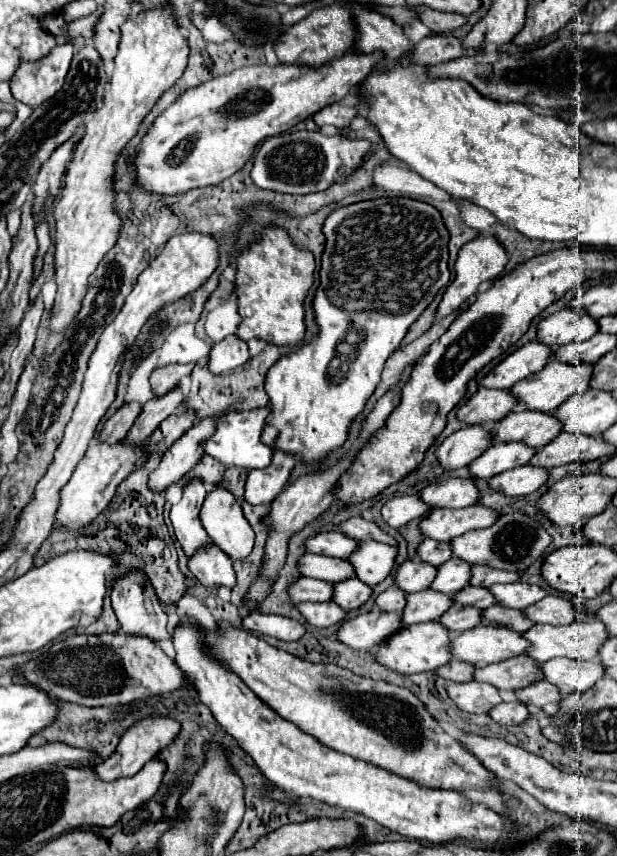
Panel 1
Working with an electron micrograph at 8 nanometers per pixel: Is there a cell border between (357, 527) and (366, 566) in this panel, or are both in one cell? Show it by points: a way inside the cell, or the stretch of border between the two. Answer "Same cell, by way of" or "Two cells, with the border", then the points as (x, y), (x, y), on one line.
Two cells, with the border (358, 541), (366, 542), (369, 540), (374, 540), (377, 542), (382, 542), (397, 547)

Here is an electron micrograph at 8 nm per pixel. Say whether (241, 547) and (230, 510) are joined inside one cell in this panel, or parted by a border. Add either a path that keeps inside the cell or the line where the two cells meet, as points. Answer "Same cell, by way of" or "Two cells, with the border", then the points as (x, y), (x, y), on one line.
Same cell, by way of (234, 529)

